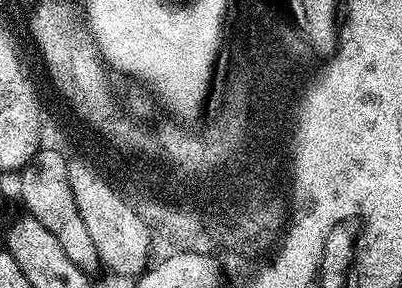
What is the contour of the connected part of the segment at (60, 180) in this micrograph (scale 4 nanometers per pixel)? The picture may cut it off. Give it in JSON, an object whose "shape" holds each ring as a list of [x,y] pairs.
{"shape":[[[41,148],[35,156],[19,171],[20,198],[24,201],[23,209],[38,224],[42,224],[51,234],[58,236],[58,244],[66,251],[66,256],[78,264],[85,272],[99,265],[98,248],[94,248],[94,240],[90,240],[90,231],[82,224],[82,216],[78,212],[78,204],[74,200],[74,192],[70,192],[69,159],[63,158],[56,150]]]}

